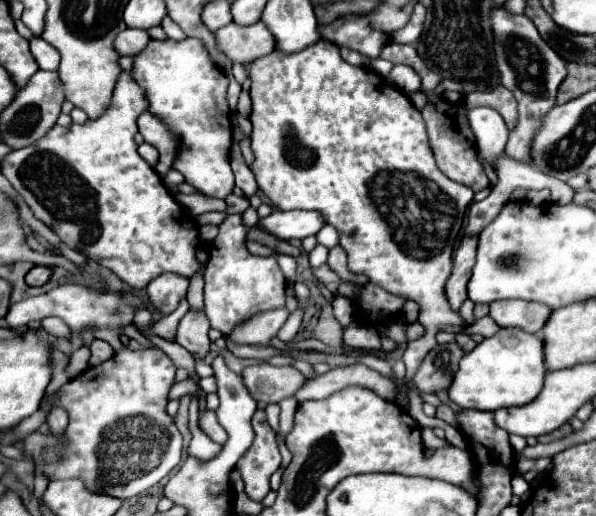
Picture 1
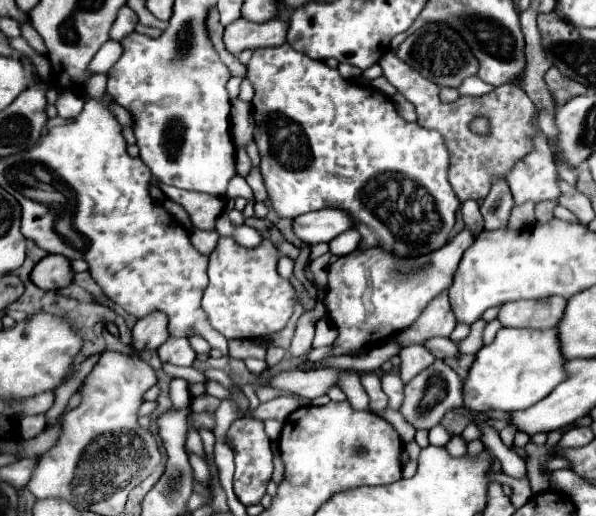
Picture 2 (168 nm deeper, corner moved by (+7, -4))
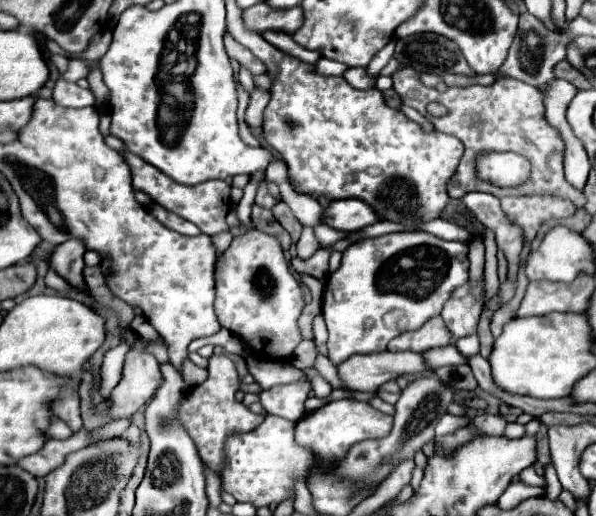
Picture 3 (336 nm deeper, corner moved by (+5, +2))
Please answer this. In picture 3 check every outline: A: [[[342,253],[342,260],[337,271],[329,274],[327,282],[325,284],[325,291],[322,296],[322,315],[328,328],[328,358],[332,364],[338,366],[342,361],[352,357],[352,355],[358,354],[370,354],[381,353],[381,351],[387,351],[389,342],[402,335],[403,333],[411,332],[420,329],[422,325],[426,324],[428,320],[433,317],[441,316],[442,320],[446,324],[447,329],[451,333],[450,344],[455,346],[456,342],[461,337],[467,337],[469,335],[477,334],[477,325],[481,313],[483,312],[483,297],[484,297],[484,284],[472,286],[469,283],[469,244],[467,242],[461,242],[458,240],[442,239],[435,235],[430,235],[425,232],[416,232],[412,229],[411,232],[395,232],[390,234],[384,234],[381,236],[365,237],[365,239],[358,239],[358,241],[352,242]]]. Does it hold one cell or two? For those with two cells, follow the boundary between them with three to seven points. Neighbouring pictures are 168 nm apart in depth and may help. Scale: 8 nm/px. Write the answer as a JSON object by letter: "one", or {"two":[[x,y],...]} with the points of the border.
{"A":{"two":[[468,282],[466,281],[459,285],[450,294],[441,309],[441,315]]}}

